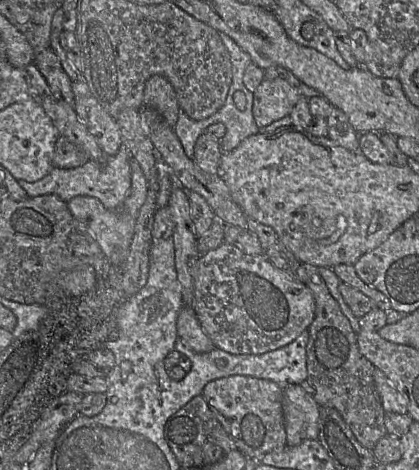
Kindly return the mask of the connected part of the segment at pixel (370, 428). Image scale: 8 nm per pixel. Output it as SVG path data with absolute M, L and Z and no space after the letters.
M299 263L295 272L299 281L305 284L313 293L315 300L315 317L308 328L309 339L306 345L307 381L314 387L313 398L320 407L333 407L341 414L357 441L372 451L376 443L387 434L384 424L384 410L374 382L375 366L359 351L357 335L349 320L344 316L338 302L332 297L324 280L318 272L318 267Z

